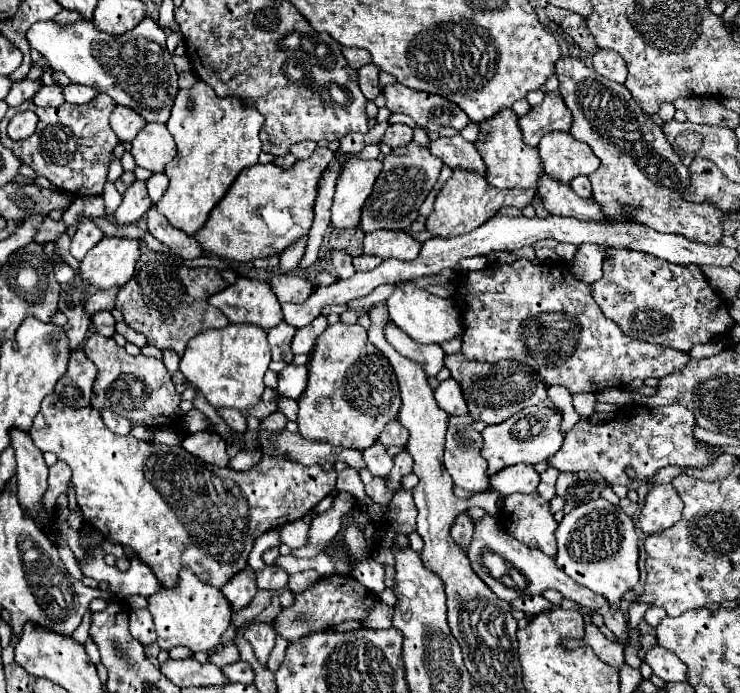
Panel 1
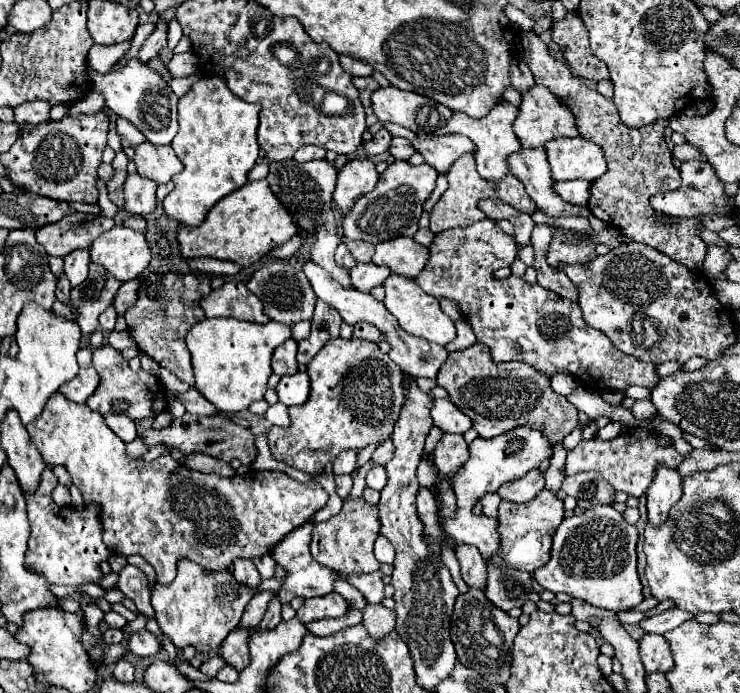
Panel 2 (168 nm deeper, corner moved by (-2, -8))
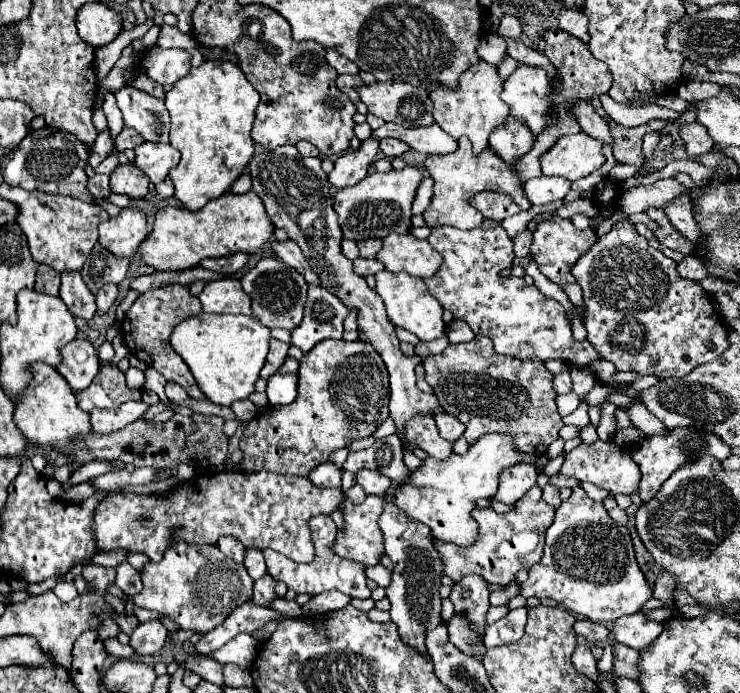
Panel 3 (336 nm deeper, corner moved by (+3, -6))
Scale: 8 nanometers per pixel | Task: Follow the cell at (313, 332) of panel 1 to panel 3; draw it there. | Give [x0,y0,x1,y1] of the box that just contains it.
[292,285,348,353]

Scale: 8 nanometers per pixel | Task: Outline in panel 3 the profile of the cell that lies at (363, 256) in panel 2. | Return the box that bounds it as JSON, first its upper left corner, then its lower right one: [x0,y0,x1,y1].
[358,239,382,259]

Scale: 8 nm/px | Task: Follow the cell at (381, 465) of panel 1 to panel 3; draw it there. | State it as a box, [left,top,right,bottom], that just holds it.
[356,471,392,495]

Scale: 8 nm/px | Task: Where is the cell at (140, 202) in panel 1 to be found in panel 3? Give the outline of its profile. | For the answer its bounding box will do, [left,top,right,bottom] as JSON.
[110,165,150,199]

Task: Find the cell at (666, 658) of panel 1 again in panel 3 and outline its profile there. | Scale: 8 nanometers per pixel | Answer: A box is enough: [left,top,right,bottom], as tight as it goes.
[612,611,662,649]

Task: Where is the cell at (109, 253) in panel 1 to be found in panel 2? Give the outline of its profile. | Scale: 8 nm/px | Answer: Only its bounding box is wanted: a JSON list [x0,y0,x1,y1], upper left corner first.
[91,225,151,283]

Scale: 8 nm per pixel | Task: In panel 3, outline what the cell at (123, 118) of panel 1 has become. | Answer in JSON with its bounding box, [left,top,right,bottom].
[114,127,144,151]

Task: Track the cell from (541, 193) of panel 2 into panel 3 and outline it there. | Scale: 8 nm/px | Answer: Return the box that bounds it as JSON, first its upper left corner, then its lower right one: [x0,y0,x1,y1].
[488,115,534,165]

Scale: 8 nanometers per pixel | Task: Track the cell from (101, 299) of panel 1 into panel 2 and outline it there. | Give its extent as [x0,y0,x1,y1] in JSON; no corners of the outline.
[113,279,141,315]

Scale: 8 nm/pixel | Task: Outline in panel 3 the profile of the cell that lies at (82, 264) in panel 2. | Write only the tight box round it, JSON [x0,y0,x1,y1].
[60,273,96,321]

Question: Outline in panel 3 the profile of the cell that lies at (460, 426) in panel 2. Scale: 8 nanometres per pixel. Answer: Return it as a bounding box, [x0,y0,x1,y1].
[434,413,464,443]

